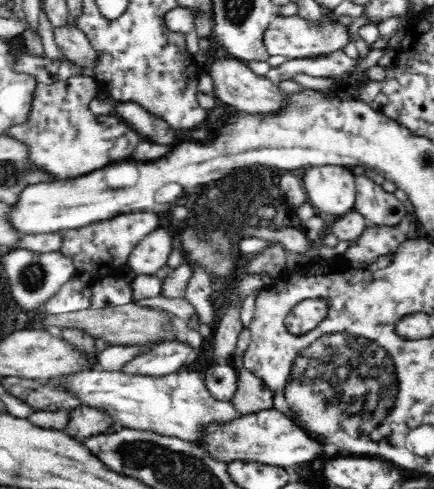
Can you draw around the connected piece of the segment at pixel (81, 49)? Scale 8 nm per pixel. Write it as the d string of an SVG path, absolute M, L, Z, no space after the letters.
M72 22L66 26L54 26L54 40L58 49L72 64L80 68L95 66L95 51L88 37Z

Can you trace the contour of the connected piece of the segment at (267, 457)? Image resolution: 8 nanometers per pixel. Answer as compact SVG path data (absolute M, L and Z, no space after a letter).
M273 406L257 413L247 414L237 418L236 421L222 425L221 428L212 426L209 430L208 441L203 450L216 460L232 462L232 460L254 461L260 463L281 466L298 464L312 464L314 458L320 456L324 446L316 440L312 440L306 430L296 420Z

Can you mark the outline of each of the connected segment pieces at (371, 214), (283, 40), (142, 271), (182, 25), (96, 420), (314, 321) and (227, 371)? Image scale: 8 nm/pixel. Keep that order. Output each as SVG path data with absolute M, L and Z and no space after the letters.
M365 174L354 175L356 200L354 210L364 222L394 226L408 214L409 204L398 201L394 194L386 193L380 184Z
M323 14L318 19L302 18L301 15L274 17L265 32L265 45L269 54L286 56L288 59L320 58L324 55L341 53L344 46L354 38L350 36L350 28L340 20L330 22Z
M163 227L150 231L130 253L128 266L138 275L155 275L172 252L172 235Z
M176 7L165 14L165 24L172 31L181 31L186 35L186 49L193 55L198 64L208 65L209 60L198 46L198 33L195 18L188 9Z
M82 405L69 410L68 424L62 430L82 443L88 436L104 433L109 426L112 426L112 423L116 424L107 410Z
M306 298L297 302L286 315L285 325L290 334L307 334L326 318L328 301L324 298Z
M214 364L204 376L206 388L222 402L228 402L234 396L237 380L237 364Z

